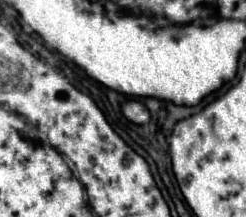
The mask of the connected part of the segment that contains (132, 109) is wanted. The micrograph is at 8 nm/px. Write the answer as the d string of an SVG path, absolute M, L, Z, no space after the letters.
M130 99L122 105L122 113L126 119L130 119L132 123L138 123L138 125L146 125L150 121L148 109L140 101L134 101L134 99Z

